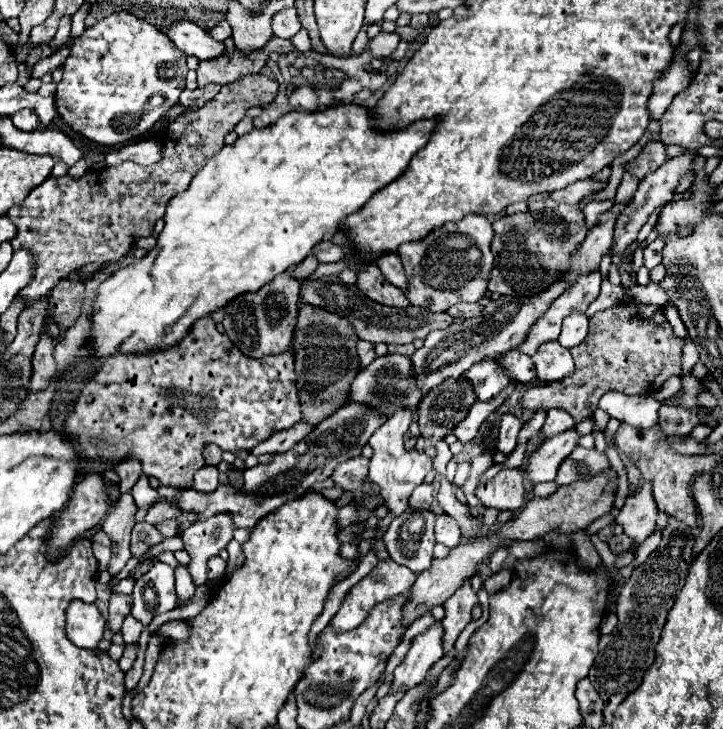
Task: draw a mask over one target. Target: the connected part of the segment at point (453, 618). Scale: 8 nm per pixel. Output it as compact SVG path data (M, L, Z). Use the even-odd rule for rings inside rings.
M464 584L458 588L454 596L444 604L446 608L446 618L442 620L444 624L444 654L448 654L454 648L454 642L458 640L460 632L466 628L466 624L472 620L472 608L476 604L476 594L470 588L470 584Z

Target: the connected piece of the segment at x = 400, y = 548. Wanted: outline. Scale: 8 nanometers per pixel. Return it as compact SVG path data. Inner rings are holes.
M406 510L392 520L384 534L390 558L420 574L432 562L434 518L430 510Z

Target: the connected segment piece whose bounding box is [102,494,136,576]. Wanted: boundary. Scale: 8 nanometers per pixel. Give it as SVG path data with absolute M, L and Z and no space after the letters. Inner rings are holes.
M122 494L102 524L102 530L112 538L112 560L108 564L112 576L116 576L130 560L130 532L136 524L134 514L136 502L132 494Z

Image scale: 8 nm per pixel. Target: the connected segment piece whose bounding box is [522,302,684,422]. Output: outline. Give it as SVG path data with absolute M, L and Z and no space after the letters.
M626 302L612 306L604 312L598 312L590 318L590 332L584 338L584 342L576 348L572 348L572 356L576 362L576 370L568 380L556 382L556 384L534 384L526 390L522 396L522 406L528 410L540 410L540 408L564 408L576 422L582 422L588 418L596 408L598 400L604 396L608 390L616 390L622 394L654 394L662 382L666 382L670 376L680 376L682 374L682 348L684 340L678 340L672 332L672 326L668 324L664 310L658 306L650 304L636 304L636 302Z

